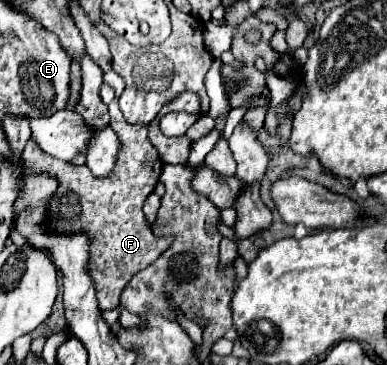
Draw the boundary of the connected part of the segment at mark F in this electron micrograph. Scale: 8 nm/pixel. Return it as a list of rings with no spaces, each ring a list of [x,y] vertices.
[[[110,69],[110,73],[104,73],[104,81],[116,93],[108,109],[110,109],[110,127],[116,131],[120,141],[116,165],[110,175],[94,177],[86,165],[74,167],[68,161],[58,161],[48,153],[44,153],[42,149],[38,149],[38,145],[34,145],[32,139],[24,147],[22,161],[26,175],[48,173],[54,179],[58,179],[58,189],[46,201],[46,209],[48,209],[46,217],[50,223],[46,229],[56,235],[58,233],[74,235],[78,231],[88,235],[90,239],[88,271],[94,277],[94,289],[100,309],[118,309],[120,293],[126,287],[126,283],[132,279],[134,273],[138,273],[138,269],[144,269],[146,265],[156,261],[162,251],[166,251],[170,237],[154,237],[150,223],[142,213],[142,205],[146,197],[152,193],[162,173],[162,161],[158,157],[158,151],[146,139],[146,127],[126,123],[118,107],[118,99],[124,91],[124,79]]]

